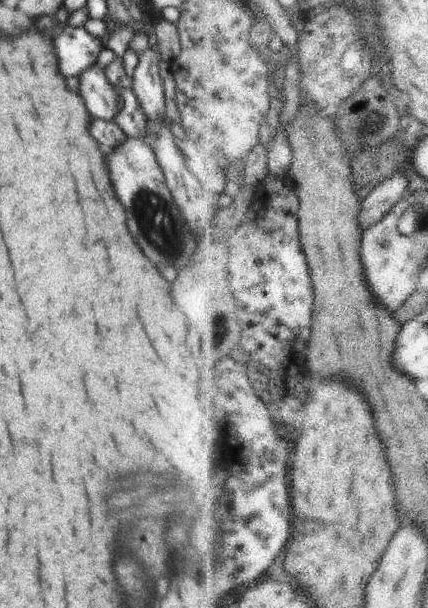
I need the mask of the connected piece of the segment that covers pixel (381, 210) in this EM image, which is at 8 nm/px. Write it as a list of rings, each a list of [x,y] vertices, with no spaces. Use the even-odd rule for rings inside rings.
[[[404,173],[394,174],[392,178],[373,187],[370,194],[363,201],[360,213],[360,225],[364,233],[368,233],[374,225],[378,225],[390,211],[402,201],[402,197],[409,194],[410,179]]]

